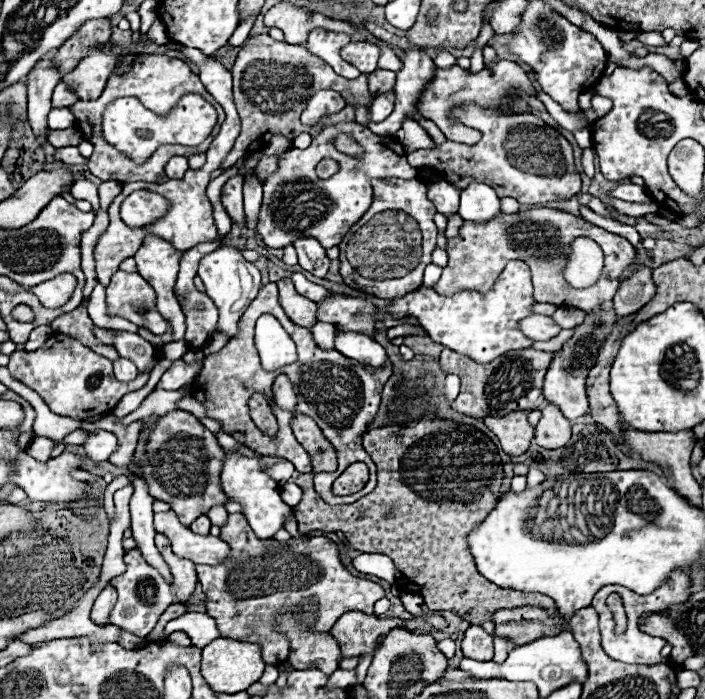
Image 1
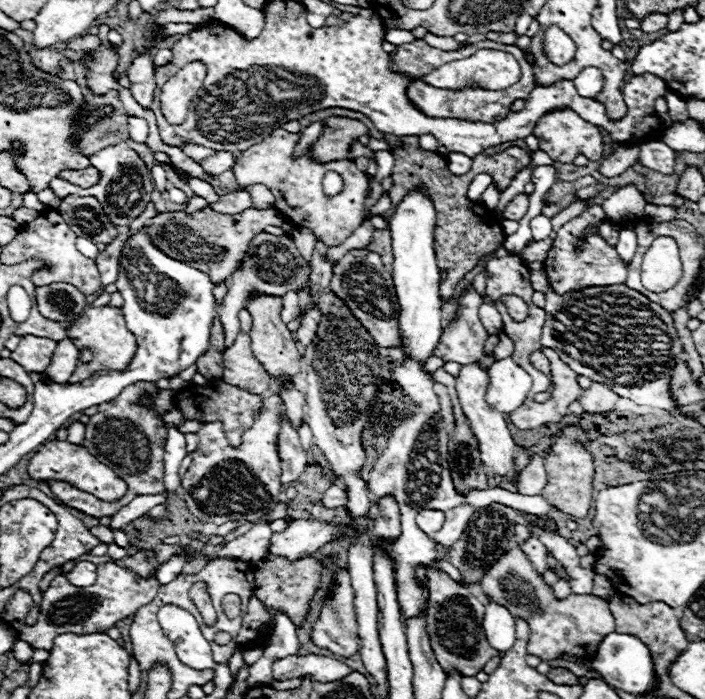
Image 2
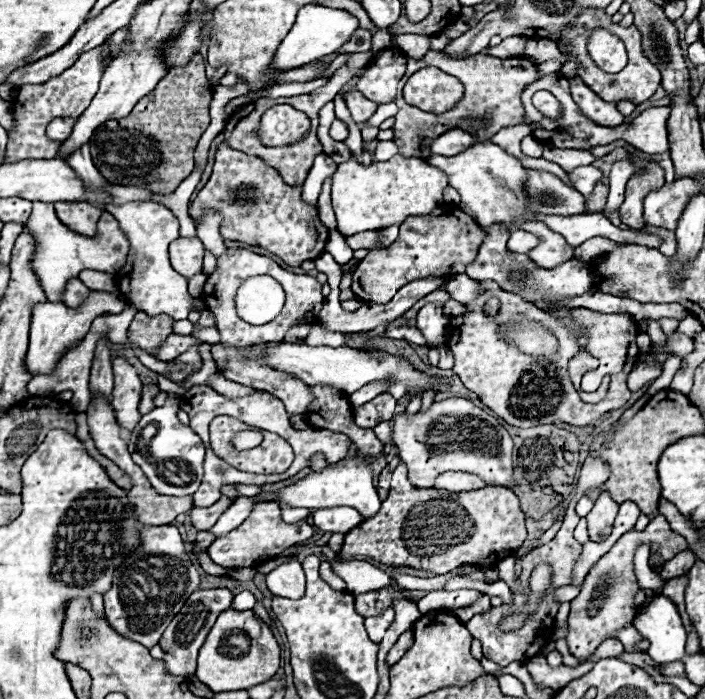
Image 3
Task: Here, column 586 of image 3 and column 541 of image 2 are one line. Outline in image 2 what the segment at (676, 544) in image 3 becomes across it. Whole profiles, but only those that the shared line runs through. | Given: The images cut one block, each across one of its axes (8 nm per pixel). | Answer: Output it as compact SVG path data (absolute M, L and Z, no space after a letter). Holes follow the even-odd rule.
M514 546L512 550L508 550L508 554L502 554L478 584L486 600L500 602L500 606L506 606L514 618L524 618L528 622L532 638L528 642L528 654L540 656L542 660L554 660L560 652L590 660L596 654L602 638L616 630L608 602L592 594L570 594L566 600L558 600L552 588L534 570L532 562L520 546Z

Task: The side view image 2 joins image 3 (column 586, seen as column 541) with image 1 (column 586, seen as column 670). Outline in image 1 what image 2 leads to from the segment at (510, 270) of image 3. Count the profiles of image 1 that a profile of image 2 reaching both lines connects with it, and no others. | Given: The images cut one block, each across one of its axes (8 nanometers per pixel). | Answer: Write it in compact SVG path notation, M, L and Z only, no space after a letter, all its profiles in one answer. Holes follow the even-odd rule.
M594 310L592 314L586 316L586 320L576 326L574 336L564 344L562 350L558 350L554 354L554 360L548 368L548 374L544 378L544 398L552 404L556 404L562 414L568 420L580 418L584 414L588 414L588 398L586 398L586 374L590 370L590 366L594 364L596 352L600 350L600 346L604 344L606 336L612 332L612 326L616 322L616 312L614 310Z

